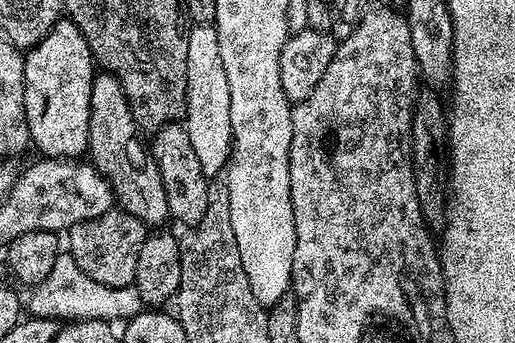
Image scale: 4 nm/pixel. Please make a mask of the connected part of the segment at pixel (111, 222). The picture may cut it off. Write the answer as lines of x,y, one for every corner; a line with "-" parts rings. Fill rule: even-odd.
111,207
105,214
69,229
71,248
69,254
77,262
77,266
89,278
114,288
129,288
135,283
137,274
137,258
141,254
141,246
147,241
148,225
142,224
133,214
124,212
118,207

